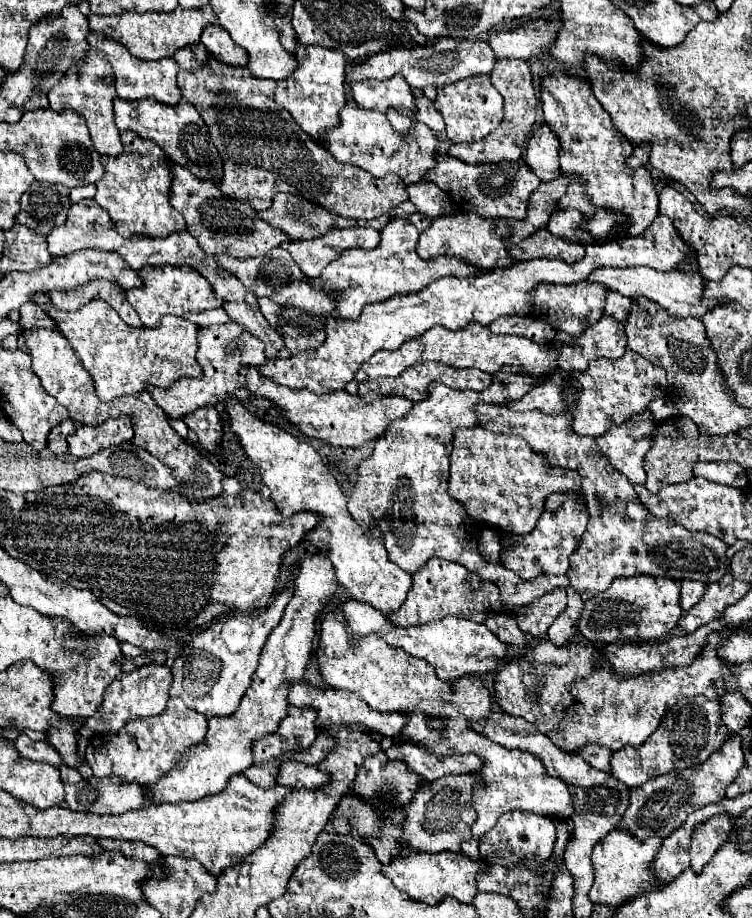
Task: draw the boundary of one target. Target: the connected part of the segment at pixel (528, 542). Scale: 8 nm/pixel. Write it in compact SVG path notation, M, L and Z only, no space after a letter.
M563 492L563 494L551 494L545 500L543 512L535 524L535 530L523 536L513 550L507 554L501 554L503 566L511 568L515 574L519 574L525 580L537 578L541 572L547 574L565 574L569 568L569 556L575 550L581 534L585 532L589 520L585 494L583 492Z

